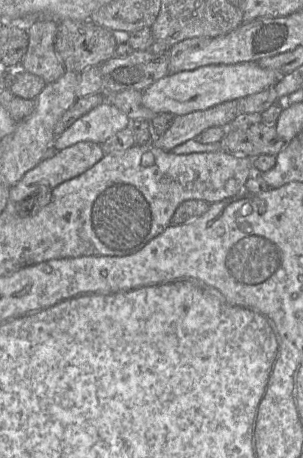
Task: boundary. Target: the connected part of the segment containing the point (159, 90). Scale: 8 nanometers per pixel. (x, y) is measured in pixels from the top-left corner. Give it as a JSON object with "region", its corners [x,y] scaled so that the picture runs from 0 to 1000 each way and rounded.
{"region":[[[845,135],[772,142],[683,142],[630,155],[554,162],[469,201],[479,234],[515,249],[564,247],[578,255],[653,240],[680,240],[736,223],[785,218],[901,190],[931,164],[894,151],[861,148]]]}

